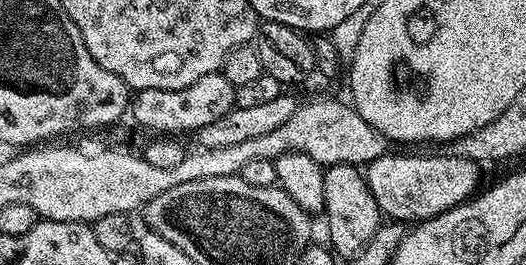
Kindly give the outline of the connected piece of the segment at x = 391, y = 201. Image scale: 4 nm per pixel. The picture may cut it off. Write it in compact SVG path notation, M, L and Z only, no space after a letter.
M387 154L365 165L364 175L383 217L421 222L444 214L475 195L480 165L459 156L394 156Z

